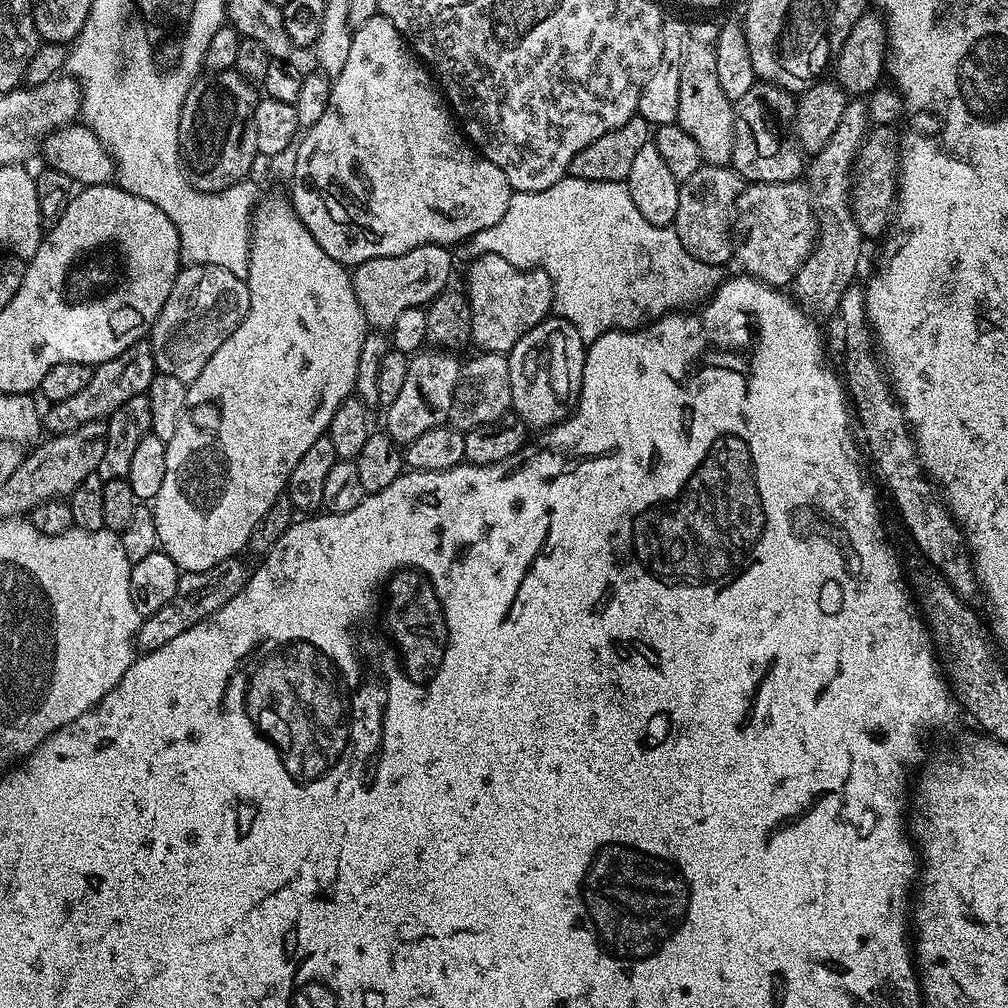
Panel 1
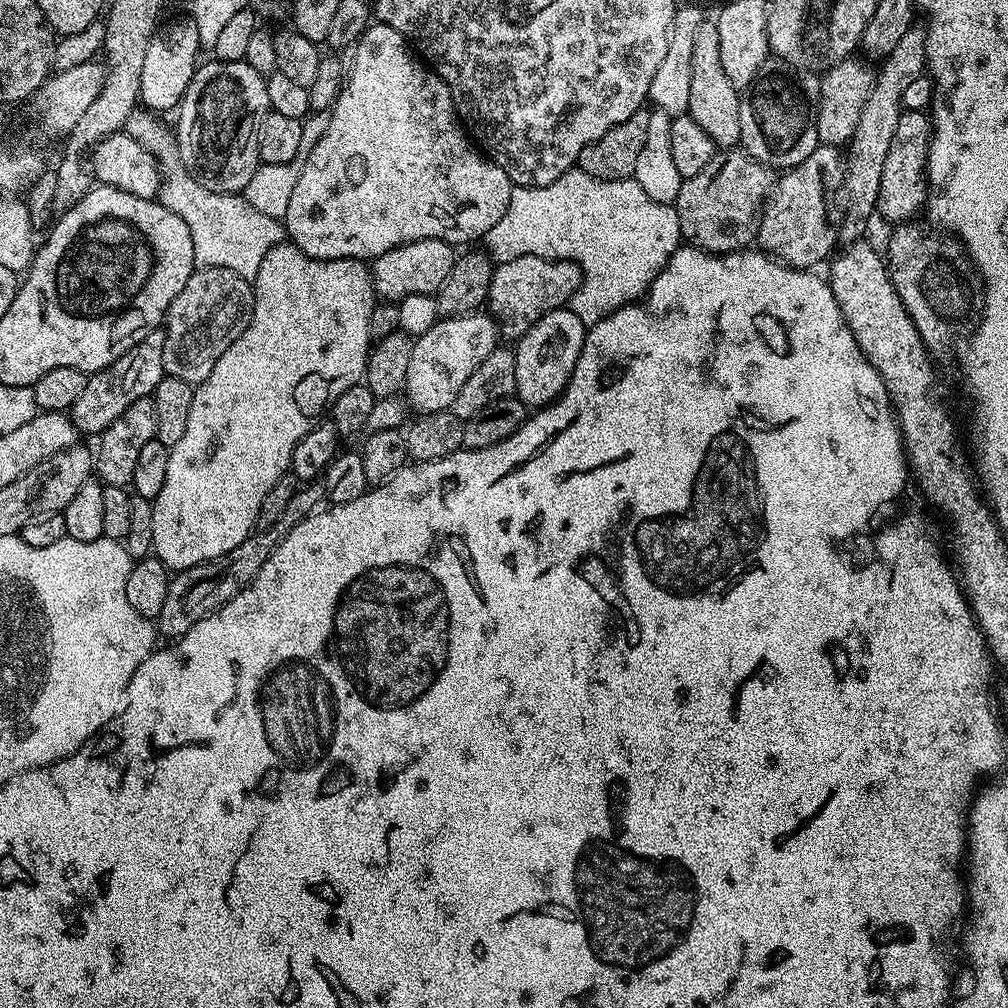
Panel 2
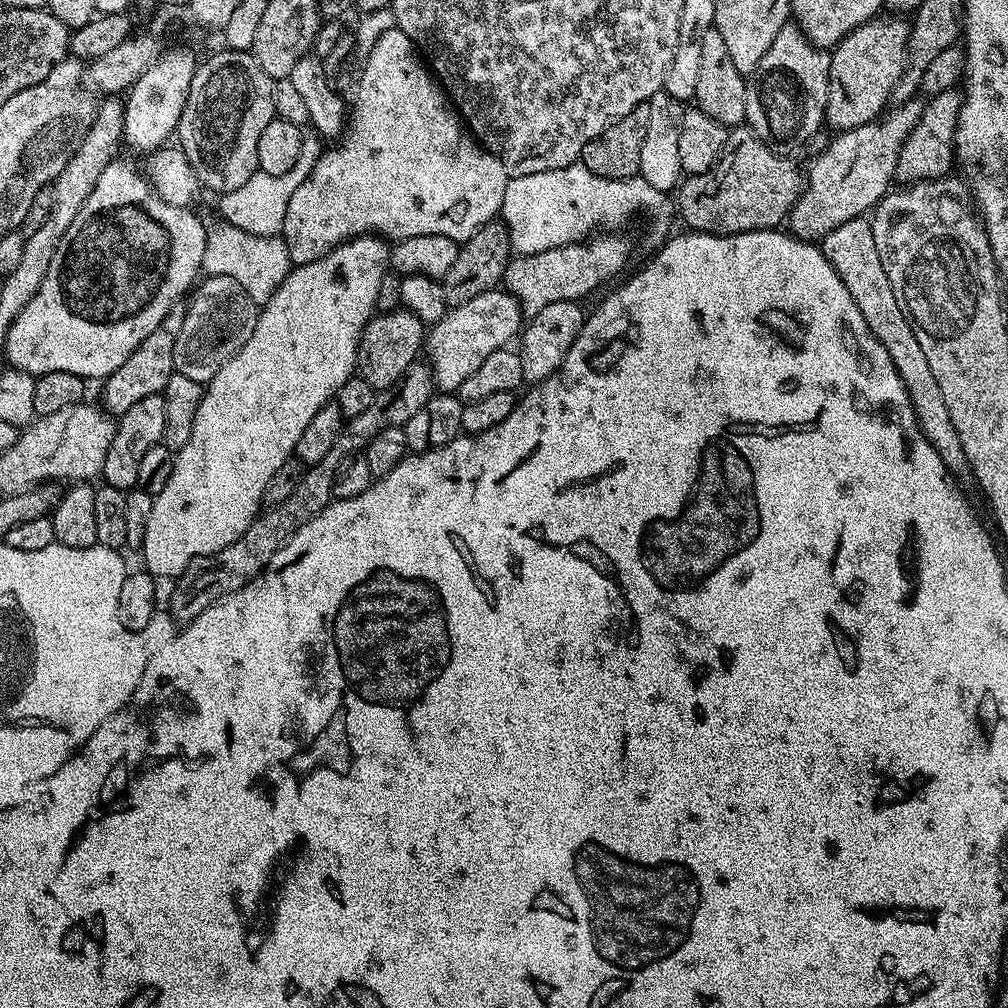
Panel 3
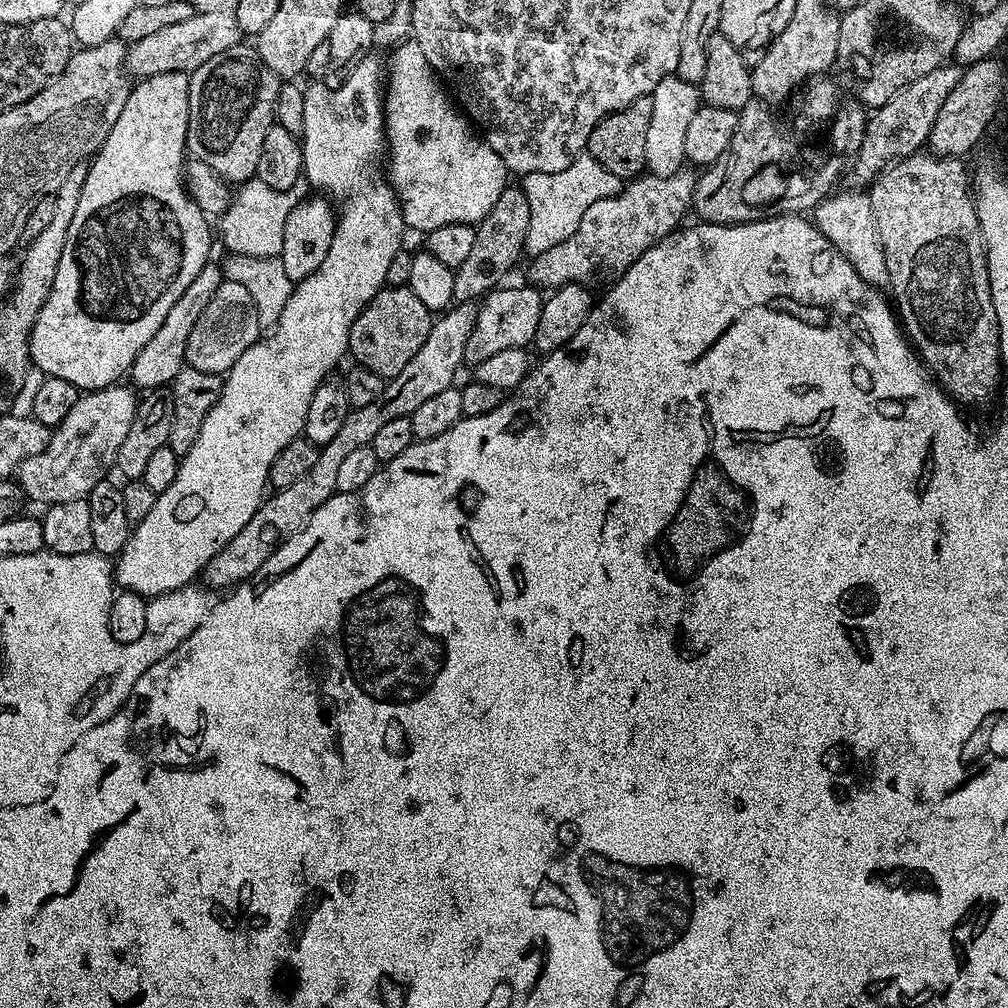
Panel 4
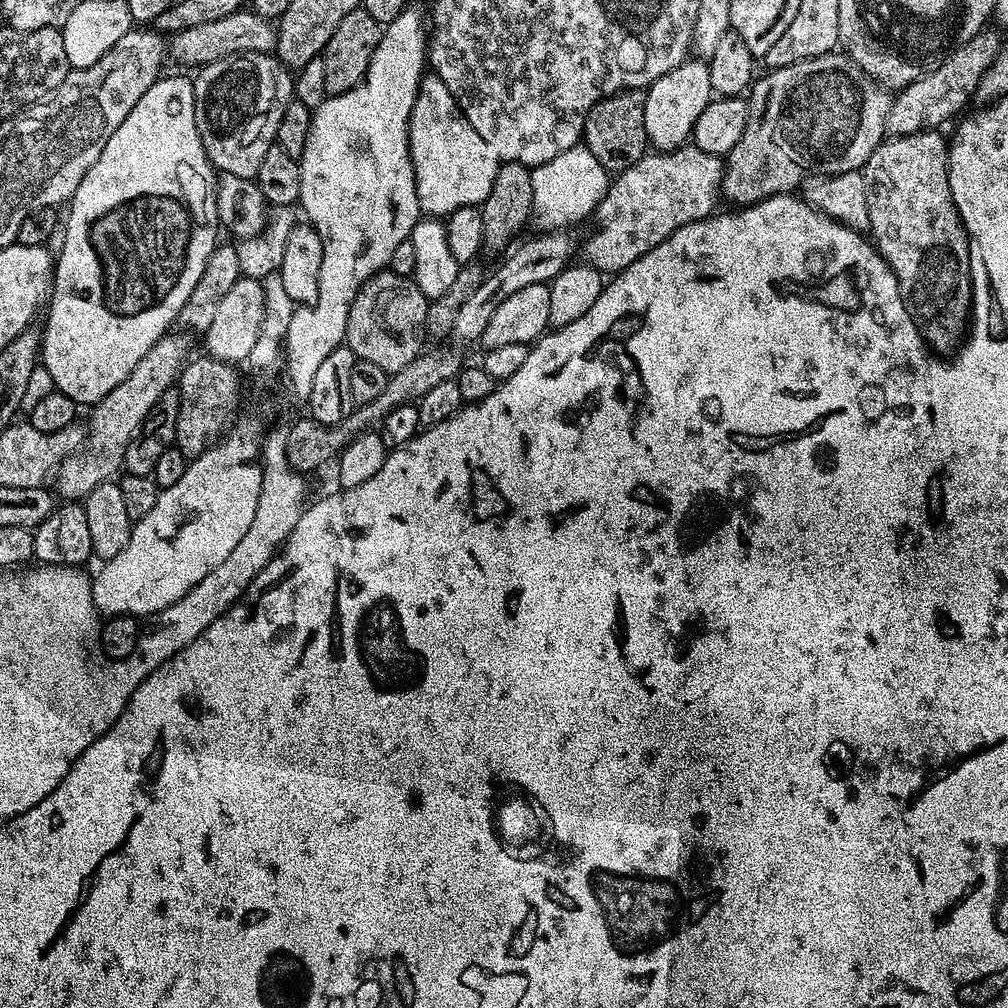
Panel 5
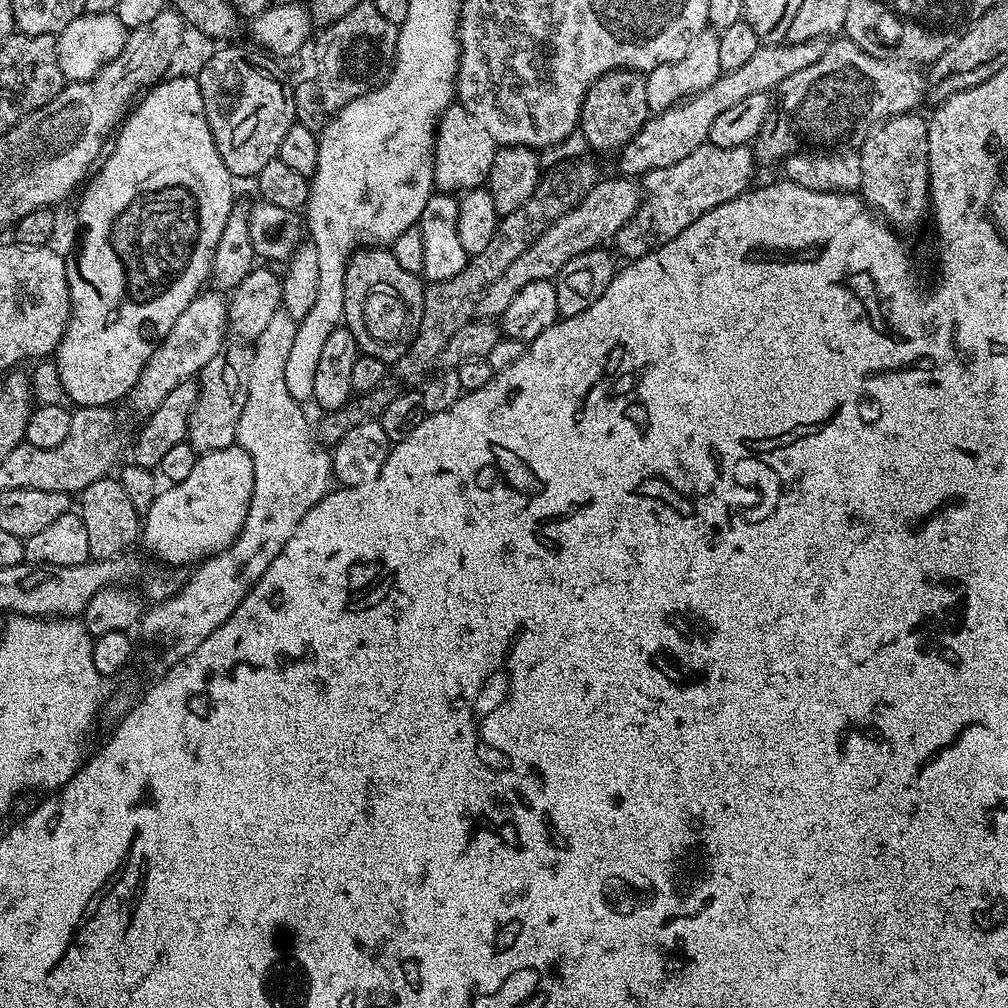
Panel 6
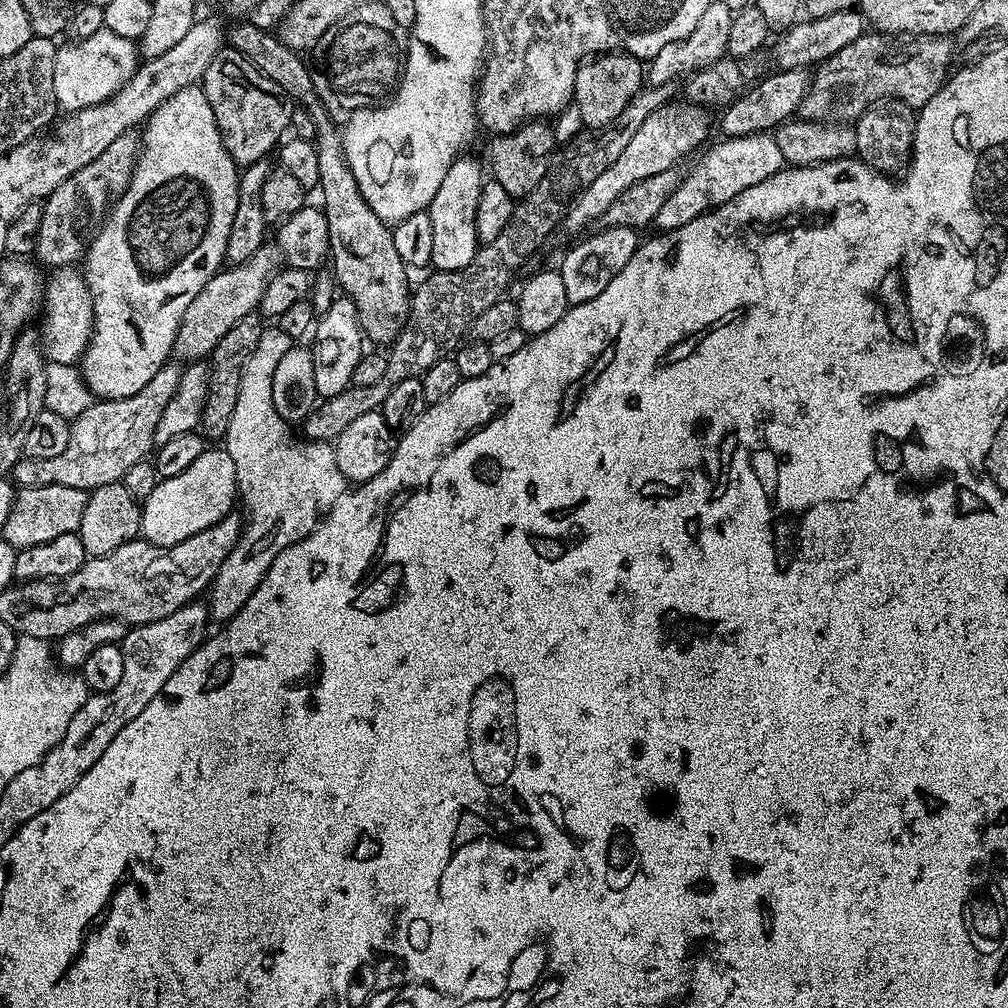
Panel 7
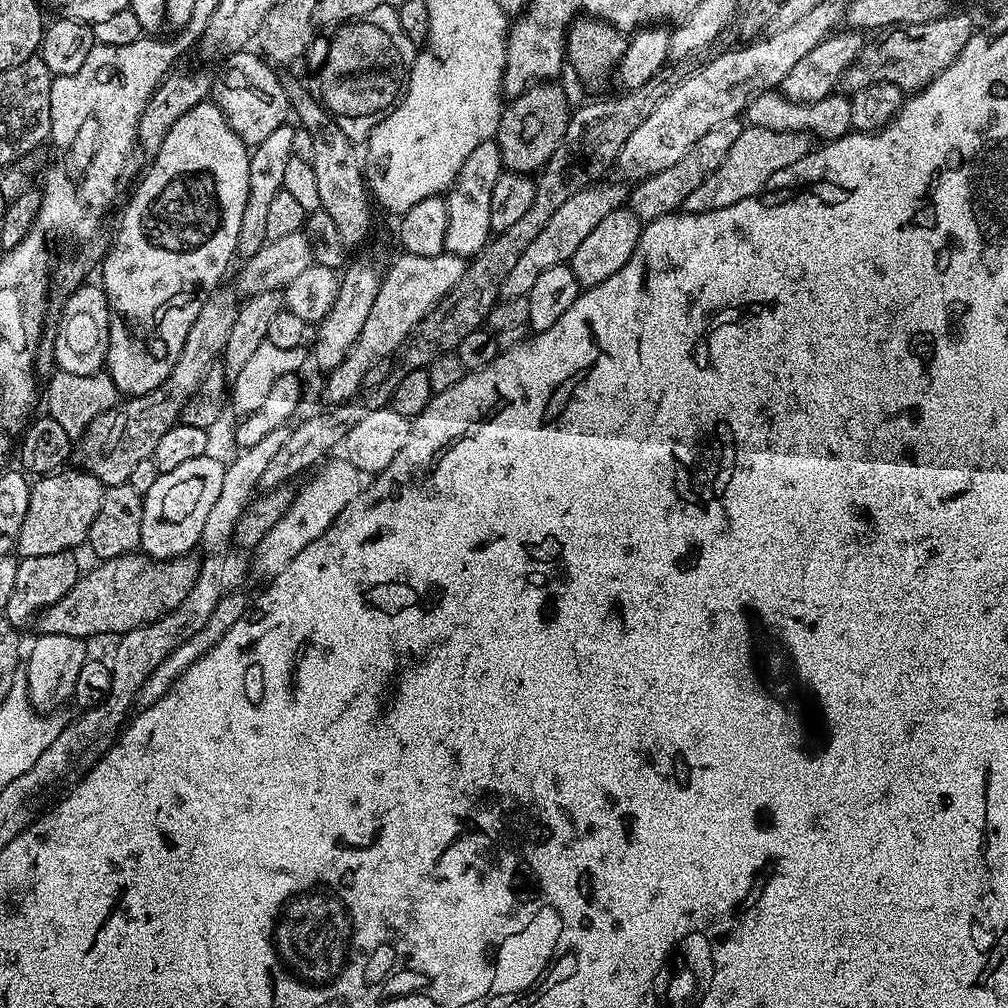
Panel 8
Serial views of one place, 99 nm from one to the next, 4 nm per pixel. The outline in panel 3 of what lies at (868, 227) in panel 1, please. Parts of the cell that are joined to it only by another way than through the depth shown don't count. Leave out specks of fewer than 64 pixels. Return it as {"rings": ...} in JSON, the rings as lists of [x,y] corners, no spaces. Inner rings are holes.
{"rings":[[[955,87],[931,97],[925,103],[922,118],[914,126],[914,130],[908,135],[900,151],[896,167],[897,181],[909,185],[918,180],[936,180],[939,176],[949,175],[953,171],[956,155],[956,127],[961,103],[961,93]]]}

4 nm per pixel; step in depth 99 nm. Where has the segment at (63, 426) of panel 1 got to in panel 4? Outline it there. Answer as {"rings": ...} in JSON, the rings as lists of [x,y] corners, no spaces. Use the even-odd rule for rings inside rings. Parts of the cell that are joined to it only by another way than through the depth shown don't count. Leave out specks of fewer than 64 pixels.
{"rings":[[[209,262],[202,270],[198,270],[194,282],[190,282],[190,286],[186,286],[186,290],[182,290],[182,298],[178,298],[178,302],[174,302],[174,306],[170,306],[170,314],[166,314],[162,326],[158,326],[154,338],[150,338],[150,342],[146,342],[146,346],[142,346],[142,350],[138,350],[138,358],[134,358],[130,377],[132,376],[133,382],[131,381],[131,383],[137,389],[151,390],[171,385],[173,378],[186,367],[184,362],[186,342],[190,342],[190,332],[194,330],[194,322],[198,322],[198,318],[202,318],[202,310],[206,310],[210,298],[214,298],[214,290],[218,290],[218,286],[223,281],[223,267],[219,263]]]}

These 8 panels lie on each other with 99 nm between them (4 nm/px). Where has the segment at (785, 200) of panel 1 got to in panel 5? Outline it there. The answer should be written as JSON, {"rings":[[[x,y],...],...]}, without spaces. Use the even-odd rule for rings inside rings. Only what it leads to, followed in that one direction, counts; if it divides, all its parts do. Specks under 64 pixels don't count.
{"rings":[[[985,30],[978,33],[970,42],[966,42],[960,48],[955,48],[930,74],[918,78],[918,82],[910,82],[910,86],[899,89],[892,101],[892,110],[888,115],[889,137],[909,136],[915,132],[936,130],[947,122],[951,116],[959,117],[964,107],[975,97],[976,87],[982,82],[982,76],[986,74],[988,67],[994,62],[1000,47],[1002,38],[996,32]]]}

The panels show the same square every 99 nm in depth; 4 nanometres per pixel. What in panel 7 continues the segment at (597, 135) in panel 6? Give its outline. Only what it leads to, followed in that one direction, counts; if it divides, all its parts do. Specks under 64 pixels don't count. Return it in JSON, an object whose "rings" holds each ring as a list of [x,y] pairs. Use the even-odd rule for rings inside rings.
{"rings":[[[609,52],[589,59],[580,65],[574,78],[574,94],[572,99],[578,106],[578,114],[582,114],[585,129],[604,128],[612,124],[626,106],[646,84],[645,65],[636,56],[626,52]]]}

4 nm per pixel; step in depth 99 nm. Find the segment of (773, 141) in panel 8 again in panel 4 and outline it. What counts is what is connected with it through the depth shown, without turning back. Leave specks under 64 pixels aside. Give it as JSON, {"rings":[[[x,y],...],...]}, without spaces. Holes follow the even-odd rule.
{"rings":[[[681,170],[673,176],[641,174],[627,181],[612,196],[588,203],[578,230],[566,242],[558,242],[558,246],[550,246],[550,250],[531,257],[528,276],[532,280],[529,281],[541,290],[555,290],[567,284],[611,285],[650,246],[685,223],[684,215],[689,215],[697,178],[695,171],[688,171],[692,170]]]}

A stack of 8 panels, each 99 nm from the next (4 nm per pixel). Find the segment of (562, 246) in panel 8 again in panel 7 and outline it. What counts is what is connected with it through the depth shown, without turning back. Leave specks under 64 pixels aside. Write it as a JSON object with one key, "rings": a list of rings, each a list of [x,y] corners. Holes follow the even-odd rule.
{"rings":[[[691,102],[673,103],[654,110],[642,126],[638,126],[634,138],[622,150],[622,155],[613,162],[607,170],[602,170],[586,190],[576,195],[568,213],[562,221],[563,231],[583,233],[587,224],[599,221],[606,214],[606,210],[613,204],[618,194],[624,193],[627,188],[634,186],[634,182],[642,182],[642,178],[650,178],[654,174],[662,174],[662,170],[670,170],[679,165],[679,160],[684,160],[708,136],[708,116],[703,107]]]}

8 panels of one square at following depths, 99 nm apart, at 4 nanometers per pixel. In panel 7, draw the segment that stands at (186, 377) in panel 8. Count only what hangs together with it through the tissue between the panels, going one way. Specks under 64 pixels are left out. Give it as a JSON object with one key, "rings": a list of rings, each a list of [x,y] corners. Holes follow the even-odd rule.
{"rings":[[[175,363],[165,364],[162,370],[158,370],[158,374],[154,374],[154,378],[150,378],[150,382],[146,382],[146,386],[142,390],[138,390],[138,394],[134,394],[130,398],[97,399],[86,410],[82,410],[82,414],[78,414],[76,420],[71,421],[70,442],[66,445],[66,450],[62,450],[62,454],[56,455],[55,458],[22,459],[12,468],[11,479],[20,488],[53,484],[54,486],[74,486],[91,490],[98,486],[121,483],[126,470],[130,470],[130,466],[134,466],[134,462],[145,459],[153,451],[154,430],[158,430],[158,422],[162,418],[170,398],[174,398],[180,385],[182,368],[179,363],[176,363],[177,365]]]}

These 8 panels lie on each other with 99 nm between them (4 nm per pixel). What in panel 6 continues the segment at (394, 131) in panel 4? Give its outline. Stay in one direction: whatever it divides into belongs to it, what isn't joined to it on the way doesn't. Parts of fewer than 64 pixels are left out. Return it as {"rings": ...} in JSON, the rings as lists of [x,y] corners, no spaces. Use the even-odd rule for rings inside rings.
{"rings":[[[453,102],[436,123],[435,187],[449,194],[481,187],[490,174],[497,147],[494,138],[490,138],[490,134],[486,134],[486,130],[474,122],[472,115],[459,102]]]}

